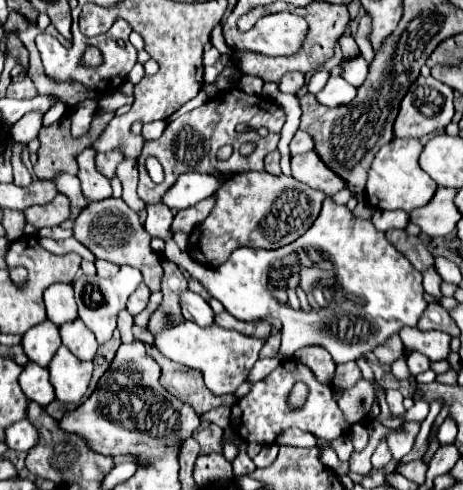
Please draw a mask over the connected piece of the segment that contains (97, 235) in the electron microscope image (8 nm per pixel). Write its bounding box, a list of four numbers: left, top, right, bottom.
[73,197,163,291]

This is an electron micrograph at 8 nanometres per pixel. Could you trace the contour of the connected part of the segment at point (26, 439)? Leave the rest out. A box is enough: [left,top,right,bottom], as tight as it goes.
[5,419,37,451]

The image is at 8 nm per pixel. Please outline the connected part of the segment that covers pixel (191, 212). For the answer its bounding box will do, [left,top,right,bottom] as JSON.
[169,195,215,235]

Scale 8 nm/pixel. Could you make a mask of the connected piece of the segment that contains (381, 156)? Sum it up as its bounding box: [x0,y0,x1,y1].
[365,139,437,213]

